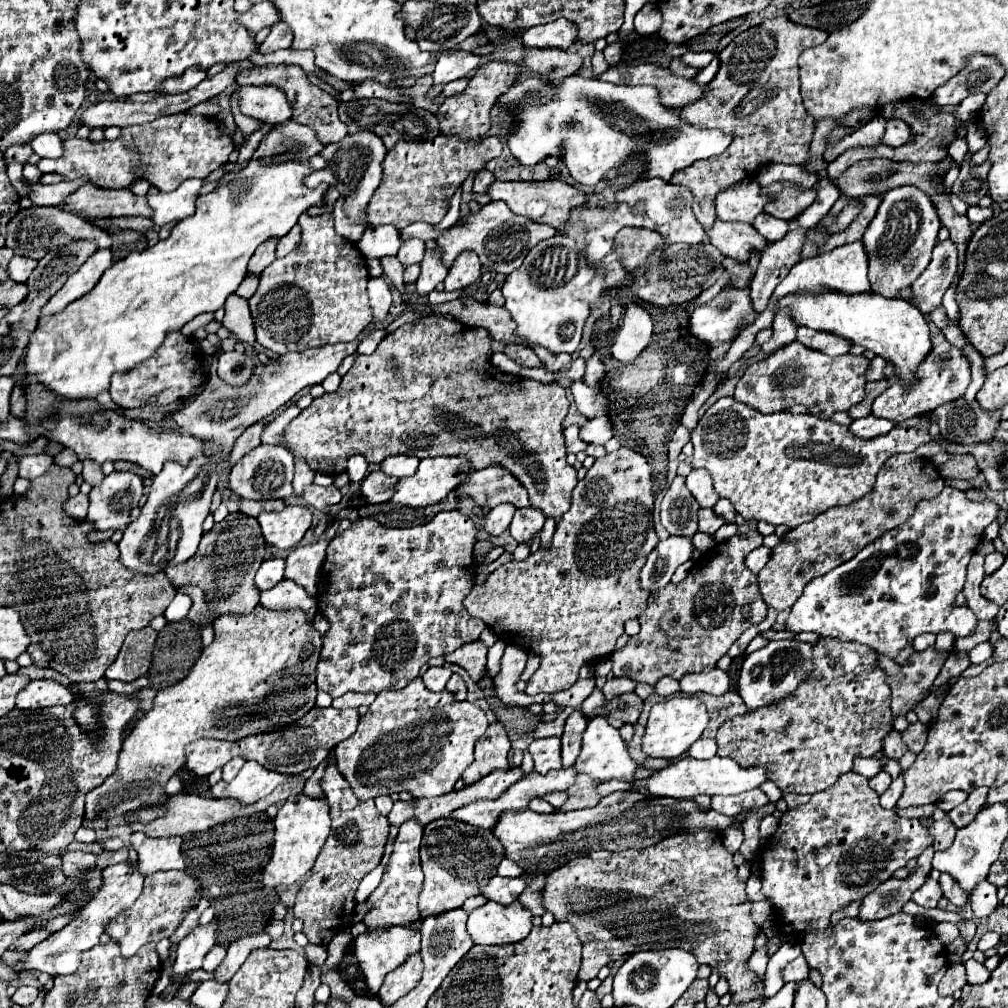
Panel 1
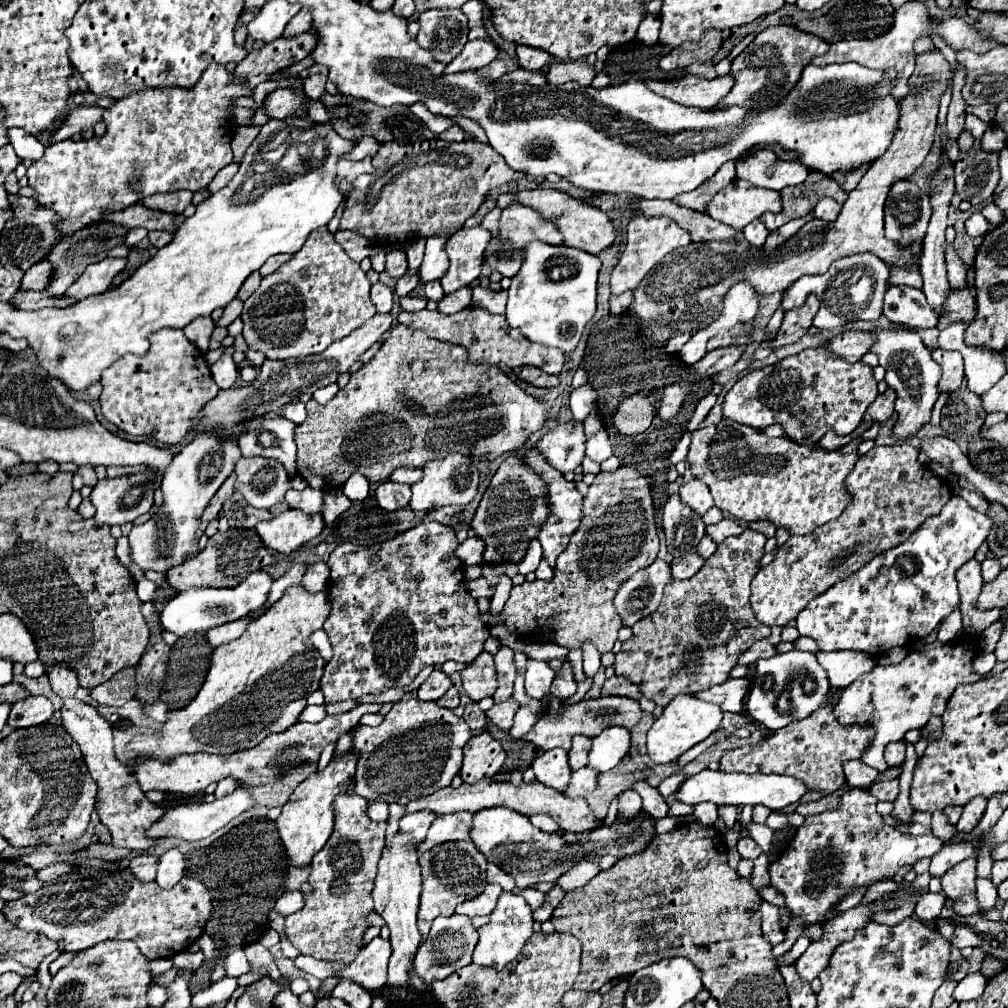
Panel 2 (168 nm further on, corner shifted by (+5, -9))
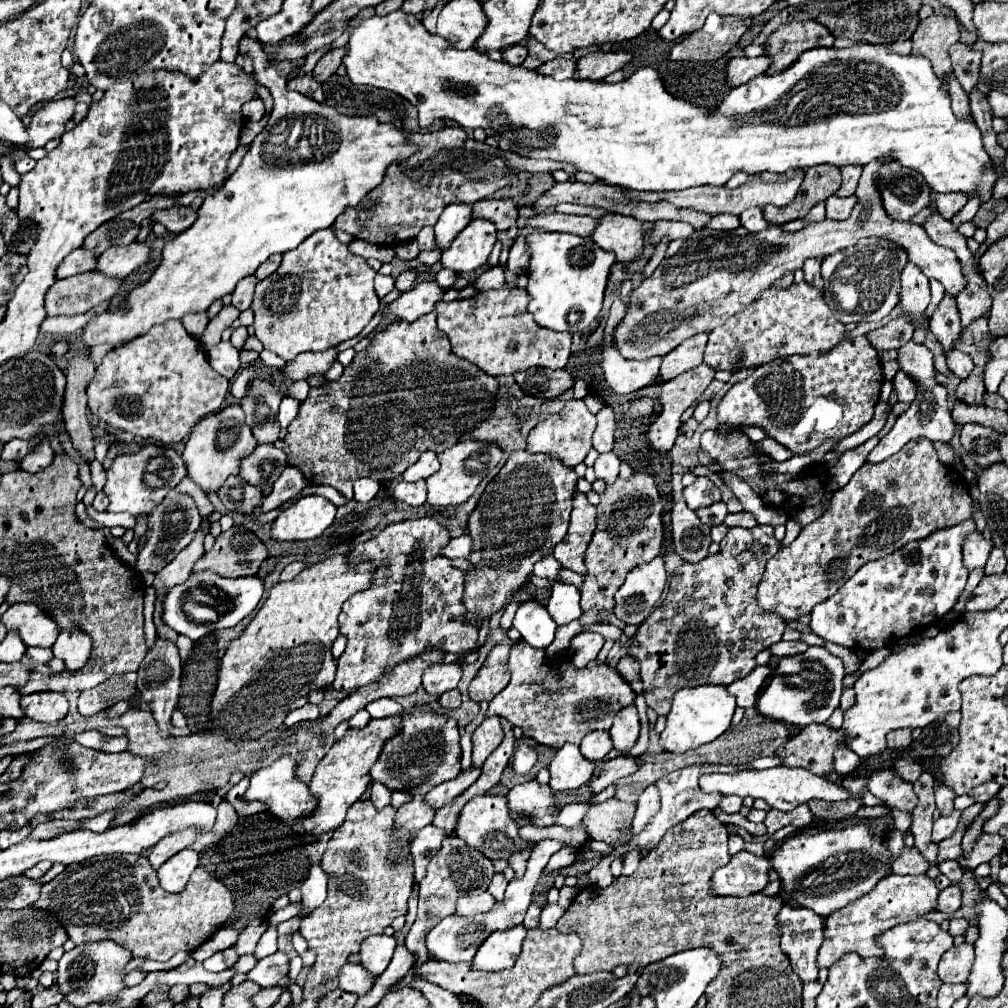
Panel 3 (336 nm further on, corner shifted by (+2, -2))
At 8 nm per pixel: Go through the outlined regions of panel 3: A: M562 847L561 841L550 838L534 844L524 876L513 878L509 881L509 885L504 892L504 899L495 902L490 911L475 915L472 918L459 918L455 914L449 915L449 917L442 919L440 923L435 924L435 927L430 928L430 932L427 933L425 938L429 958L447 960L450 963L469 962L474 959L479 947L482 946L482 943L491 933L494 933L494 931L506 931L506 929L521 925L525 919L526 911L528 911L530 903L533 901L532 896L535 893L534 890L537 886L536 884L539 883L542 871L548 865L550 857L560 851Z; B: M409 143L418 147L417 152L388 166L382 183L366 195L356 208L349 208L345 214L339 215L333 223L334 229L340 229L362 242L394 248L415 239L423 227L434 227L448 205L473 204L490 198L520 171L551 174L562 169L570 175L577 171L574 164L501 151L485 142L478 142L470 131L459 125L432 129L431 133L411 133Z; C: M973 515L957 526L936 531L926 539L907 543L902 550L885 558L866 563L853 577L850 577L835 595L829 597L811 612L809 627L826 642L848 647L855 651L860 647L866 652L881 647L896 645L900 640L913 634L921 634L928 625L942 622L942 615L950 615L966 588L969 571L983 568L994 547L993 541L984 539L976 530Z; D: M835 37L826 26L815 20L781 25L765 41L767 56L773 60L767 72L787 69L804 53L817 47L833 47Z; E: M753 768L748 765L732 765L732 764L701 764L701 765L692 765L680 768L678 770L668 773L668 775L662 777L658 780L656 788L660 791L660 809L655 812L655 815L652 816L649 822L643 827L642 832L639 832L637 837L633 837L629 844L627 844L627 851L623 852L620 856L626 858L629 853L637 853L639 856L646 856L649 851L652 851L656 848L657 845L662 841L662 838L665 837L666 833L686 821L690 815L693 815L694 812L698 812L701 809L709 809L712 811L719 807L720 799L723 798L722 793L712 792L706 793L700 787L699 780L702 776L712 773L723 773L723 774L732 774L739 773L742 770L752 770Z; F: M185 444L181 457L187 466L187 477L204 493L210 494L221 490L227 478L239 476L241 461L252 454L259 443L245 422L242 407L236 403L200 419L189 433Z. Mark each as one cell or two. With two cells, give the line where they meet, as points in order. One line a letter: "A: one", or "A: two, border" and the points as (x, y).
A: one
B: one
C: two, border (975, 530), (972, 530), (963, 539), (961, 545), (962, 561), (969, 570)
D: one
E: one
F: one

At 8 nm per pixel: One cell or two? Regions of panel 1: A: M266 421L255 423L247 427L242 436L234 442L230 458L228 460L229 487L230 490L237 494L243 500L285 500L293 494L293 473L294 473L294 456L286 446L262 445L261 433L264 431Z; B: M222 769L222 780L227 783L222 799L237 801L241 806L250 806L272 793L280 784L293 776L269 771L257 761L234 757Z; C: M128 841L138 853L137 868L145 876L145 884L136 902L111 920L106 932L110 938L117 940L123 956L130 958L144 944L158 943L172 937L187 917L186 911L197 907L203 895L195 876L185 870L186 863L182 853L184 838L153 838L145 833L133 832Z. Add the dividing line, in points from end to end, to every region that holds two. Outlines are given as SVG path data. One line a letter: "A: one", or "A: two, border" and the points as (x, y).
A: two, border (261, 444), (249, 450), (229, 467)
B: two, border (245, 760), (237, 772), (228, 783)
C: two, border (184, 870), (158, 870), (145, 876)

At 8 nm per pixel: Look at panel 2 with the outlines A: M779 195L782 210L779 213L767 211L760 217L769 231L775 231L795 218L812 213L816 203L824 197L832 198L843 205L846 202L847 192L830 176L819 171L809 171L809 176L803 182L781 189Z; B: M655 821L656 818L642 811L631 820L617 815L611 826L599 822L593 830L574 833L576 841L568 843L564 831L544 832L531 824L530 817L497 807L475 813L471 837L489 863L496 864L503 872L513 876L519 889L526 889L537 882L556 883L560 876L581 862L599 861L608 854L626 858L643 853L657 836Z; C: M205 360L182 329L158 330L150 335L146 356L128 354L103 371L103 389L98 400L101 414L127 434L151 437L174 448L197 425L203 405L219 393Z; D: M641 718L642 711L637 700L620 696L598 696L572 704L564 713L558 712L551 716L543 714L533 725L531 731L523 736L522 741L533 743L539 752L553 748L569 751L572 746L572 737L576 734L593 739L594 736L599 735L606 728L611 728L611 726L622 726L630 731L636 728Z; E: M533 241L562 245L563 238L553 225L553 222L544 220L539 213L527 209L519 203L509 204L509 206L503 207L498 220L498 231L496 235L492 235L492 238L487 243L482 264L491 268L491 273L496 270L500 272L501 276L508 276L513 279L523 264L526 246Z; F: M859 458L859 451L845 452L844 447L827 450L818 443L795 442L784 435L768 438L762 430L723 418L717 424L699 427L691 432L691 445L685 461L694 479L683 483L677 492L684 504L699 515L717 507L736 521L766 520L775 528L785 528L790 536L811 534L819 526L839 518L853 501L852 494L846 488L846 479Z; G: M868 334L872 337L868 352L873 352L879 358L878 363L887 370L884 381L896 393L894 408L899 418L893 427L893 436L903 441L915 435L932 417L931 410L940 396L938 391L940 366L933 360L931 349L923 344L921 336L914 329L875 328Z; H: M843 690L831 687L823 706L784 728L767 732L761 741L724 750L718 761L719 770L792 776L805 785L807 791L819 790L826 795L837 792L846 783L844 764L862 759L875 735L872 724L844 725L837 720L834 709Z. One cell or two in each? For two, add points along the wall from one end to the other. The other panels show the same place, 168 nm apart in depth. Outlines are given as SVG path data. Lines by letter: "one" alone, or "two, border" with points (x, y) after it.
A: one
B: one
C: one
D: one
E: one
F: two, border (694, 478), (698, 478), (706, 485), (714, 506)
G: one
H: one

